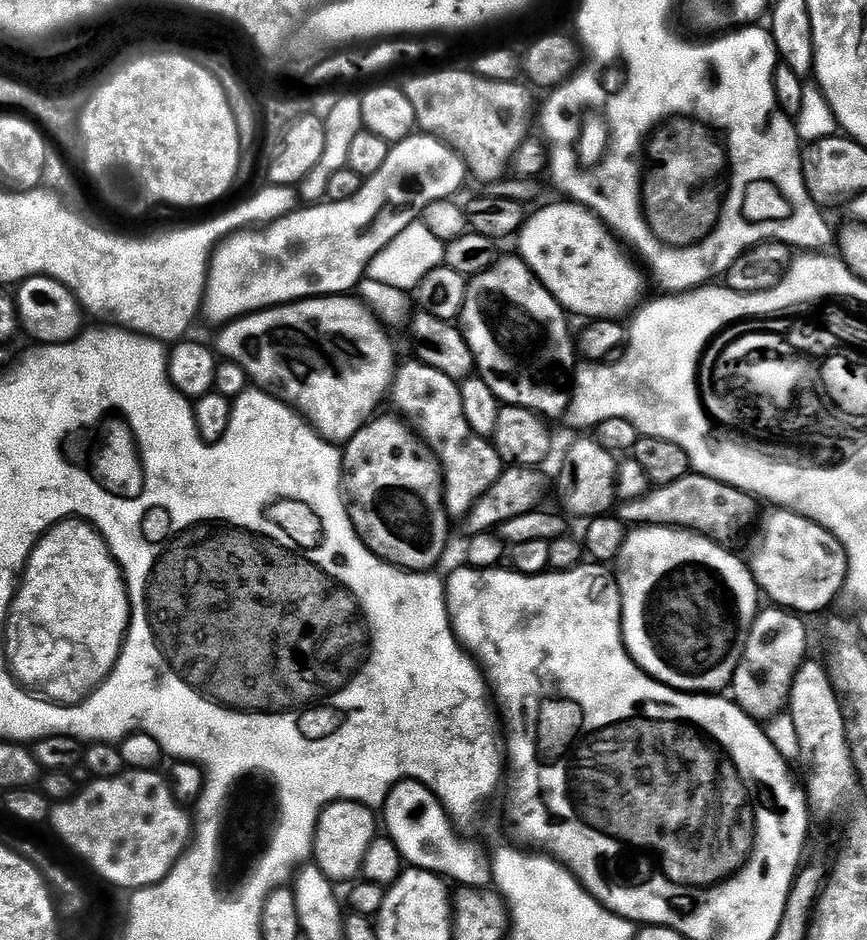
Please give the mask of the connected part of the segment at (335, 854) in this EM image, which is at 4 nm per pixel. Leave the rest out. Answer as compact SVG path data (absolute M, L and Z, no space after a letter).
M339 800L329 804L316 823L316 833L312 843L314 862L329 880L352 882L362 873L362 862L366 862L366 850L378 835L378 816L373 809L353 800Z

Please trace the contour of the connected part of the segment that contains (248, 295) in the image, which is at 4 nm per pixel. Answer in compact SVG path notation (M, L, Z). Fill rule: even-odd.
M413 134L406 137L405 140L399 140L397 144L389 147L388 157L386 158L386 163L382 165L382 170L378 170L378 174L367 177L362 190L358 190L358 194L354 194L354 198L350 198L346 202L334 202L333 204L321 202L311 206L300 206L288 216L284 216L283 219L269 225L265 230L244 230L239 234L229 236L216 250L210 265L208 291L206 293L206 316L208 312L209 318L216 323L216 326L223 326L231 321L240 319L241 316L247 316L254 312L262 312L266 308L275 308L282 304L295 304L297 300L310 300L321 296L338 296L351 293L353 291L351 288L360 279L362 281L365 279L370 262L382 249L390 246L390 242L394 242L394 238L398 238L398 234L402 234L402 230L406 230L406 226L417 223L431 204L439 200L453 199L457 195L455 192L463 186L464 179L469 179L469 176L469 168L460 152L452 145L439 140L437 136Z

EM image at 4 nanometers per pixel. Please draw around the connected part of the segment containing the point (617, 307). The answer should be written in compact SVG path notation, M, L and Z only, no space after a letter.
M560 203L564 204L548 204L525 219L518 233L519 259L573 317L592 316L588 318L596 320L623 317L623 312L629 309L630 312L641 303L640 291L644 288L641 269L636 269L620 253L621 243L593 212L580 204Z

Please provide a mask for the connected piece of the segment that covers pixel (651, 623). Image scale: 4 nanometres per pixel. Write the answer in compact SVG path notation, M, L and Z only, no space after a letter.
M636 526L625 538L615 565L614 575L620 584L622 602L620 623L632 661L647 676L679 692L720 694L731 685L746 638L761 607L762 593L749 565L728 551L732 550L683 528Z

